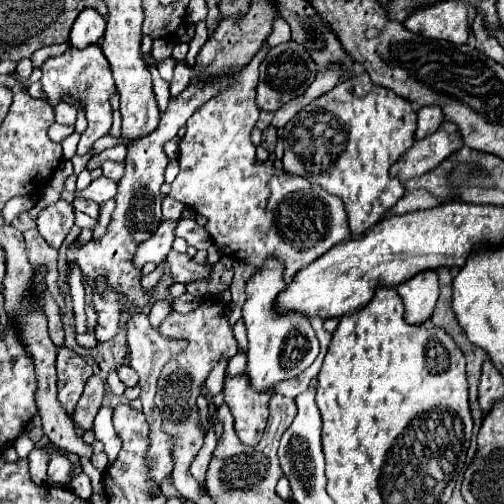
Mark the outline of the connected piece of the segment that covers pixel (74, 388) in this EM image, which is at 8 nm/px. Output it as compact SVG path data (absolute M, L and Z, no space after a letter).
M60 346L56 370L58 370L58 400L66 408L66 412L72 414L86 380L92 376L92 366L86 364L86 360L80 358L74 350Z

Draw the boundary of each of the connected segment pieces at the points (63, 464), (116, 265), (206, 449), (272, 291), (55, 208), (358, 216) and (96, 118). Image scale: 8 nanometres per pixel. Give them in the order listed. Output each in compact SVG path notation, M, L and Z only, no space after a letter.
M44 436L40 442L36 442L36 446L48 446L48 454L50 454L50 466L48 466L48 484L56 484L56 486L68 486L70 482L70 470L72 464L68 462L66 456L56 456L52 450L50 440Z
M224 76L224 80L216 80L216 84L188 84L188 88L184 92L180 92L178 96L172 96L168 102L166 112L160 116L160 124L156 128L156 132L150 132L148 136L142 136L140 140L132 140L128 144L128 156L126 156L126 172L122 176L122 180L118 182L118 194L116 194L116 210L112 214L112 222L108 226L108 232L100 238L100 240L90 240L88 244L74 248L70 246L68 252L68 264L76 262L82 268L82 274L88 278L88 282L92 284L92 280L98 274L108 276L108 284L112 288L116 288L118 292L122 292L126 298L124 302L116 304L116 302L106 302L98 296L98 292L94 292L94 306L98 312L98 326L96 326L96 338L100 342L110 340L116 332L118 332L118 318L122 310L128 312L136 312L138 308L144 308L150 300L150 292L142 290L140 286L140 270L136 270L132 266L132 258L134 258L134 250L140 242L144 242L146 238L152 236L152 232L160 226L162 222L162 212L160 212L160 186L164 182L164 170L168 164L166 152L164 152L164 144L170 142L178 130L186 124L186 120L192 116L192 112L196 112L196 108L200 108L200 104L208 102L212 96L220 94L220 90L228 88L230 84L234 84L236 76Z
M210 400L210 402L208 402L208 432L205 435L204 444L200 452L198 452L196 458L190 465L190 472L197 480L201 491L204 491L203 486L206 472L212 458L212 453L217 445L217 437L212 424L212 415L214 412L216 412L216 404L214 404L214 400Z
M270 256L266 260L264 268L260 268L246 284L248 300L242 308L242 318L248 328L246 376L250 380L250 386L258 392L274 390L276 384L290 380L292 372L288 372L288 368L292 368L292 364L296 364L296 368L298 368L296 376L298 376L318 356L318 340L316 340L316 334L310 326L310 320L302 314L294 314L294 312L276 314L274 302L276 302L276 296L282 288L286 288L286 282L282 278L282 264L274 256Z
M58 200L56 204L50 204L40 212L36 222L38 222L38 230L40 230L42 238L54 250L58 250L62 246L66 234L74 226L74 206L68 200Z
M354 74L348 80L336 84L330 92L316 98L308 108L296 114L296 120L290 120L284 126L284 170L304 176L312 184L322 186L330 194L342 198L348 214L348 224L352 234L366 232L376 224L384 214L402 198L404 188L398 180L388 176L390 166L414 144L416 130L416 112L412 104L384 86L370 82L368 74Z
M68 44L66 52L62 56L52 56L48 58L42 66L42 92L46 94L48 104L58 104L62 102L64 96L70 96L72 100L78 100L84 104L86 110L86 120L88 120L88 128L84 130L80 142L78 142L78 156L84 156L92 150L92 144L106 136L110 132L112 126L112 106L110 106L110 98L112 94L116 94L116 86L112 80L112 70L110 64L104 56L104 52L100 52L100 44L88 44L88 48L72 48Z

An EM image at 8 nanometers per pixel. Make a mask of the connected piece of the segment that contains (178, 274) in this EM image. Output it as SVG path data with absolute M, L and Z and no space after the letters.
M170 250L170 254L166 256L166 264L170 276L182 284L188 284L192 280L202 280L210 274L208 264L196 264L188 254L180 254L176 250Z

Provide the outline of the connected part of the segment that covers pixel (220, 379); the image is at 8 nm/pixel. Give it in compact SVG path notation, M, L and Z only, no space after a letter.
M226 362L216 364L216 368L212 370L212 374L206 380L206 388L210 394L218 394L222 392L222 384L224 384L224 370L226 370Z

